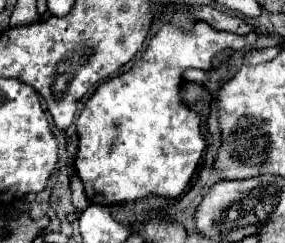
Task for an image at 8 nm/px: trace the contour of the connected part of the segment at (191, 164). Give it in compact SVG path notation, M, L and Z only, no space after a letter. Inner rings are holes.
M196 22L190 32L184 32L172 24L164 24L146 46L142 58L134 62L130 70L124 74L104 82L92 98L84 104L82 114L76 120L78 126L78 156L76 156L76 174L84 184L86 196L92 204L120 204L134 202L146 196L162 196L162 198L178 198L188 188L198 164L200 156L206 148L206 138L200 130L200 114L190 110L182 98L180 88L184 84L184 72L188 68L210 70L212 58L222 50L250 50L256 42L258 34L252 32L248 36L228 34L214 30L206 22Z

